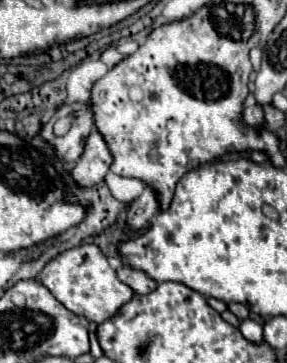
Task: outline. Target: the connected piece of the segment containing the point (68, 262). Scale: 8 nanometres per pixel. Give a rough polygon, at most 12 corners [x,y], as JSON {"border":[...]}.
{"border":[[95,244],[57,254],[39,280],[95,324],[133,296]]}

